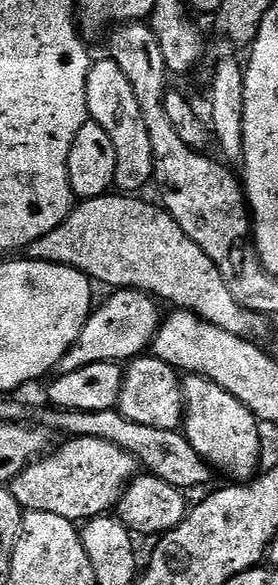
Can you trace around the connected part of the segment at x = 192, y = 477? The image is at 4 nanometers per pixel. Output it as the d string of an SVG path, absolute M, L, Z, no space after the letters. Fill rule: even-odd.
M49 408L43 426L49 432L62 430L65 436L98 438L108 445L117 446L137 459L148 473L154 474L159 480L167 480L167 484L176 486L182 492L189 492L192 486L203 485L211 473L209 463L199 456L199 452L195 452L195 448L191 448L191 444L180 429L168 430L151 428L151 424L135 424L135 420L127 420L116 408L103 412Z

